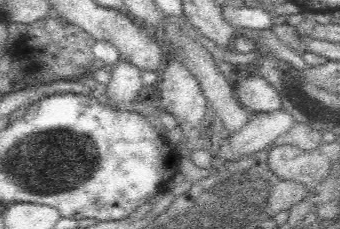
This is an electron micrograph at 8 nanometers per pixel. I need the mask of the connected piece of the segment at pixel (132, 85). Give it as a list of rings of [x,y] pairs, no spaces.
[[[120,59],[105,85],[105,97],[119,109],[128,109],[128,107],[134,106],[136,95],[144,87],[141,77],[140,69]]]

